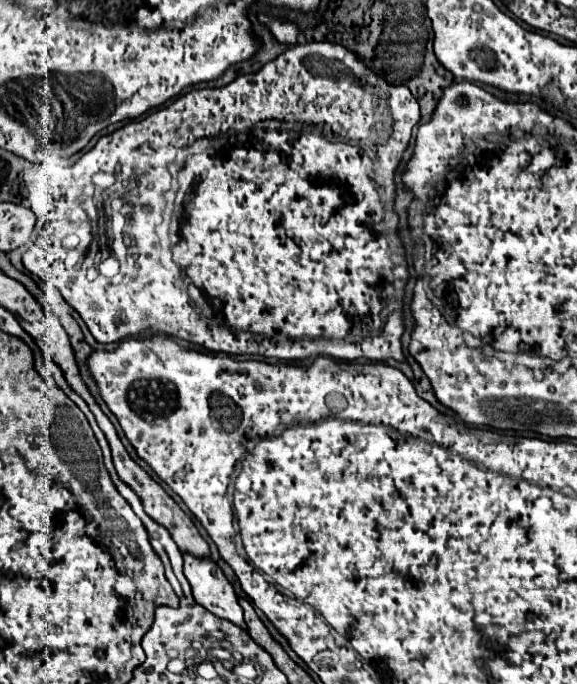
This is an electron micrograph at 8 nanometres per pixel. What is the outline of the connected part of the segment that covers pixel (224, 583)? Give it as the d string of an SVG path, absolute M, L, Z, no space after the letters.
M183 554L183 560L183 572L191 584L193 598L215 616L247 628L233 586L229 584L219 564L213 558L195 558L193 554Z

